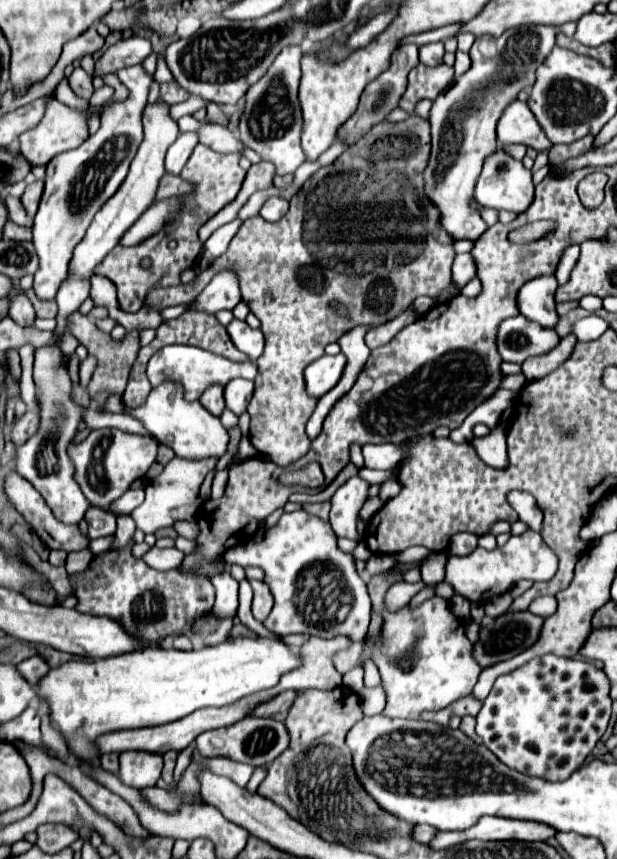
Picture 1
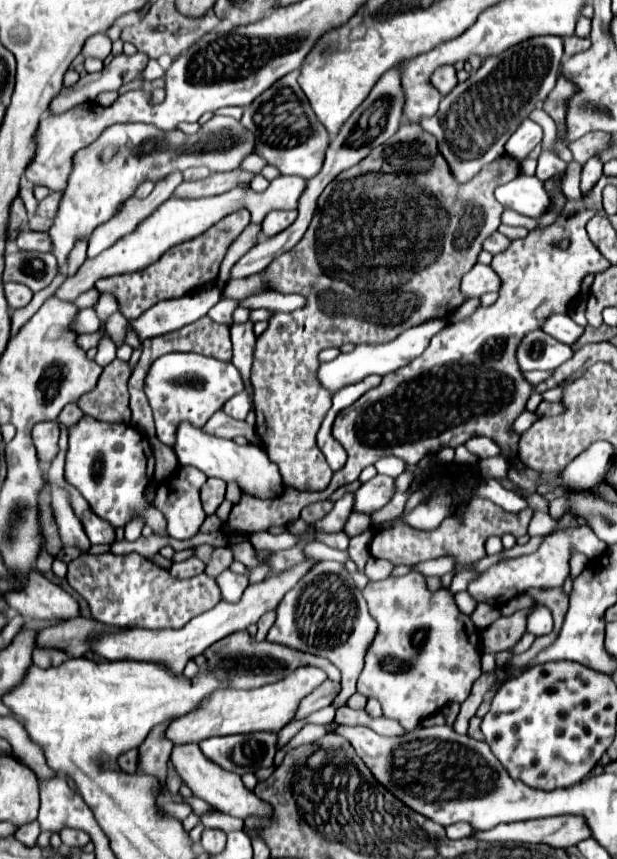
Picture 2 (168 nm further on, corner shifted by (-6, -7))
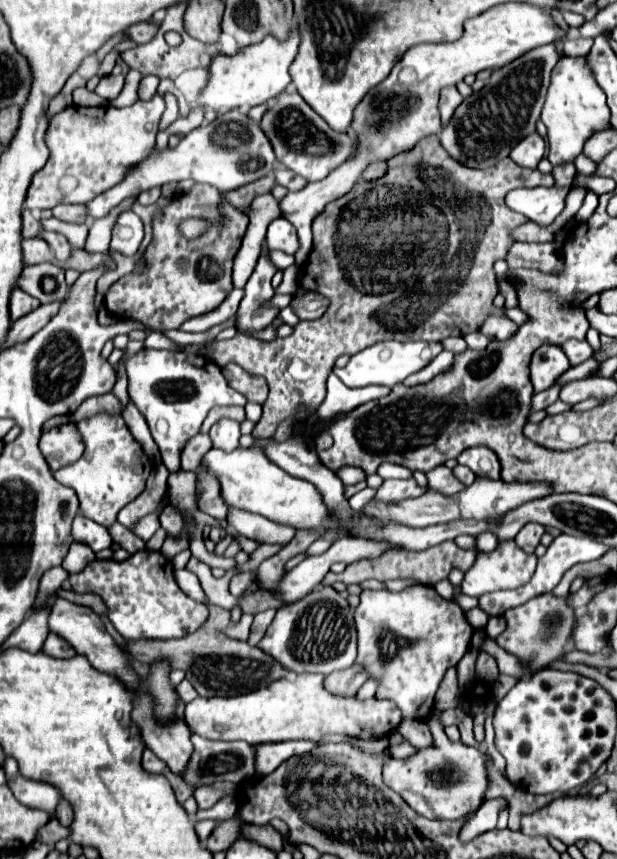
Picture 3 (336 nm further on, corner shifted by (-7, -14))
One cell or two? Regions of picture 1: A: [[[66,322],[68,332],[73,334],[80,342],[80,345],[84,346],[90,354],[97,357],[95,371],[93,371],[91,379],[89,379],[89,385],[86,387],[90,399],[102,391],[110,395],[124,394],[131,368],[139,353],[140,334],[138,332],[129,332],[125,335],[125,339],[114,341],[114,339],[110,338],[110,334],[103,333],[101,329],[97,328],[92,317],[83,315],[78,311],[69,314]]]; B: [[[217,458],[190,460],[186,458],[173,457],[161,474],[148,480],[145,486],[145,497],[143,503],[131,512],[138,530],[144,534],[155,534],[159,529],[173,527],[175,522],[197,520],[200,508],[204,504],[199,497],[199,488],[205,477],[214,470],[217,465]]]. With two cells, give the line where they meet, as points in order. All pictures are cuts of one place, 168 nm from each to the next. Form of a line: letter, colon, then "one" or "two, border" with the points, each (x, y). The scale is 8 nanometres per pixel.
A: one
B: one

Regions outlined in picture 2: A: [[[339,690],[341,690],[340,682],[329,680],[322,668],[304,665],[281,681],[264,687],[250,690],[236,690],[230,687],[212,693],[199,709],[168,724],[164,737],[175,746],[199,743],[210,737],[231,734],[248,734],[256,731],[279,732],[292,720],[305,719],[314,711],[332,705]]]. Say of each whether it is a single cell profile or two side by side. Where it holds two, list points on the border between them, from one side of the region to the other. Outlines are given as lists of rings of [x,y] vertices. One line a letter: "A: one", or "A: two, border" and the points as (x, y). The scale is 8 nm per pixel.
A: two, border (327, 679), (321, 682), (298, 703), (292, 716), (293, 719)

